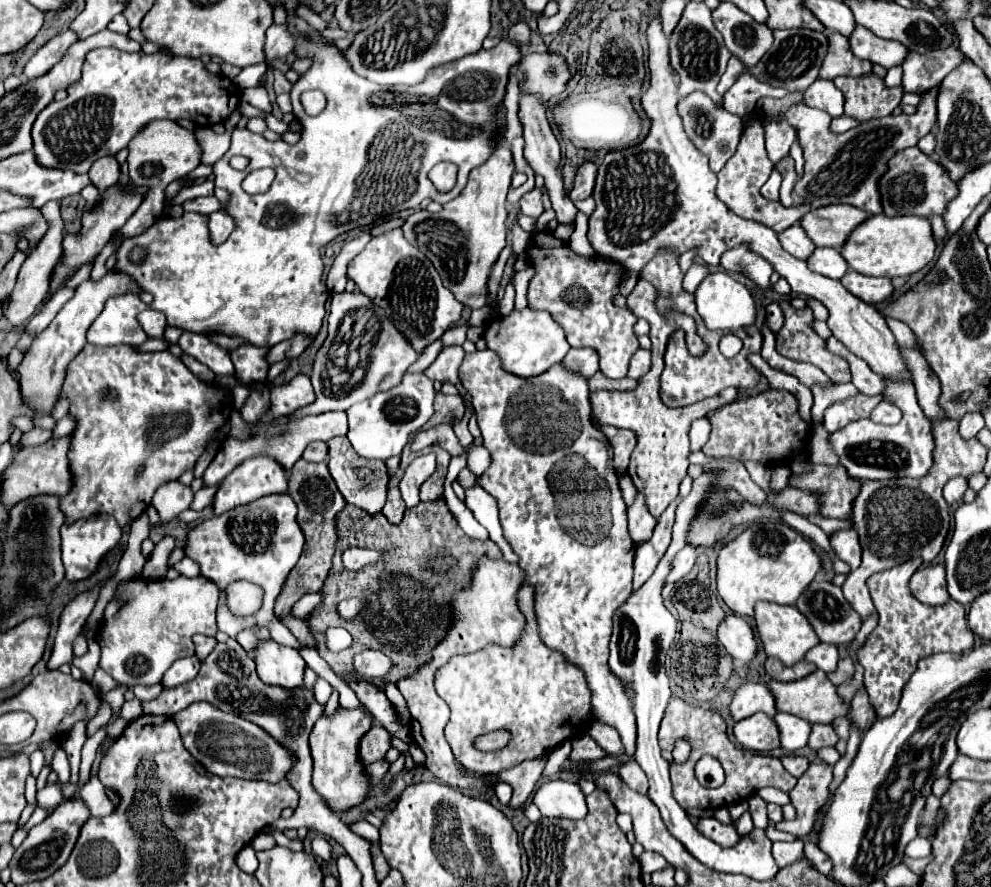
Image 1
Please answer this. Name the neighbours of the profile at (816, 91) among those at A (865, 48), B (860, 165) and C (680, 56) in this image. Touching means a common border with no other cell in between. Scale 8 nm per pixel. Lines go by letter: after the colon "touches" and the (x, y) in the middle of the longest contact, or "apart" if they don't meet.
A: apart
B: touches (817, 109)
C: apart

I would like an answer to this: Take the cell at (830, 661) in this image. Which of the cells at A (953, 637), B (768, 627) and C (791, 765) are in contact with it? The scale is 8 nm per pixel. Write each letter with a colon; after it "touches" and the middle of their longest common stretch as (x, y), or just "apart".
A: apart
B: touches (808, 650)
C: apart

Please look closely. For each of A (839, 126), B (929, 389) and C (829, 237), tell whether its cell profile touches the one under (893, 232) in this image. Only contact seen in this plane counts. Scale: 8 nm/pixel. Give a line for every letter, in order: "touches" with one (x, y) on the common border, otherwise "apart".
A: apart
B: apart
C: touches (852, 231)

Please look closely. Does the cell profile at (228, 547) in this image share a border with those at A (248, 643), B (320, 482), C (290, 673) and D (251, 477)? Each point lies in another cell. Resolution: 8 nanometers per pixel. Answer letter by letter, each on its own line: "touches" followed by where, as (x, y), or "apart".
A: touches (253, 626)
B: touches (301, 552)
C: touches (284, 644)
D: touches (250, 502)

